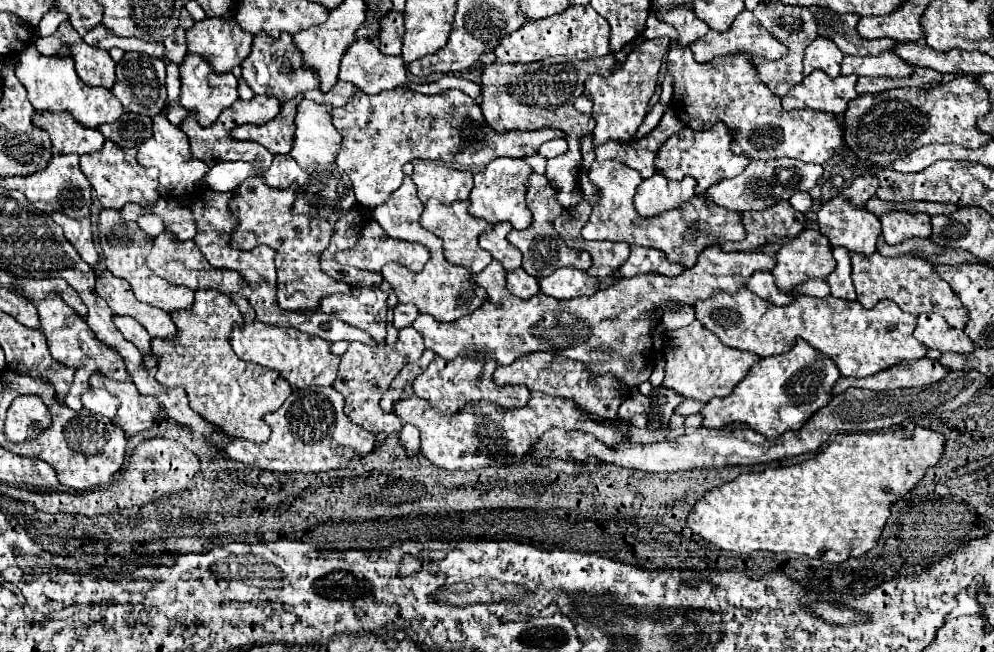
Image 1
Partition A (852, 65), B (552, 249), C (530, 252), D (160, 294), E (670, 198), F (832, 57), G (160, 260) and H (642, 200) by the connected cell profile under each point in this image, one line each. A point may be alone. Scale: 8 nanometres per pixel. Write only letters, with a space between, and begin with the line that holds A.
A
B C
D
E H
F
G

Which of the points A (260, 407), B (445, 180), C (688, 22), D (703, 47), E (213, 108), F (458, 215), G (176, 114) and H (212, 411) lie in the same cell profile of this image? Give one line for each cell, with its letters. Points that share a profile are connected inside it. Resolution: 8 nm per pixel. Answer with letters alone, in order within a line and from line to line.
A H
B
C
D
E
F
G

